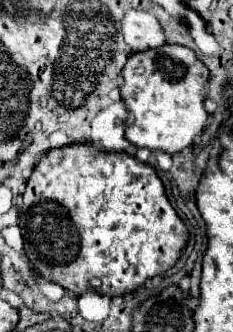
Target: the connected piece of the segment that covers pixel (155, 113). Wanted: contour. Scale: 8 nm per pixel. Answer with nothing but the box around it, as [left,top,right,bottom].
[121,45,209,155]

